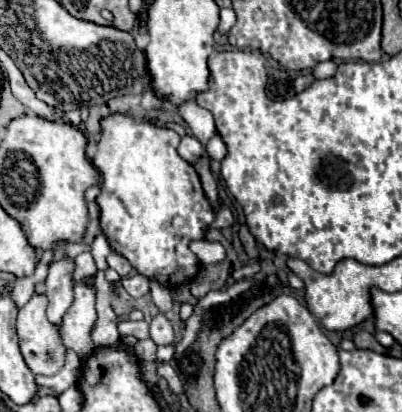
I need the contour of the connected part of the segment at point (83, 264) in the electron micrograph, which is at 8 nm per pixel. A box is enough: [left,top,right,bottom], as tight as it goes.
[74,252,92,282]

